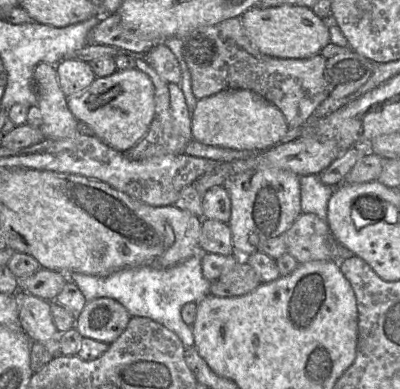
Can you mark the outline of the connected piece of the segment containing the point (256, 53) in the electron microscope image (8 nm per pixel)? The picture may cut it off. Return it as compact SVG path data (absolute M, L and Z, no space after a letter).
M240 17L200 27L182 41L192 92L197 100L227 89L247 89L274 104L288 126L296 128L309 123L316 108L329 96L324 75L327 59L321 54L306 59L262 54L252 43Z

